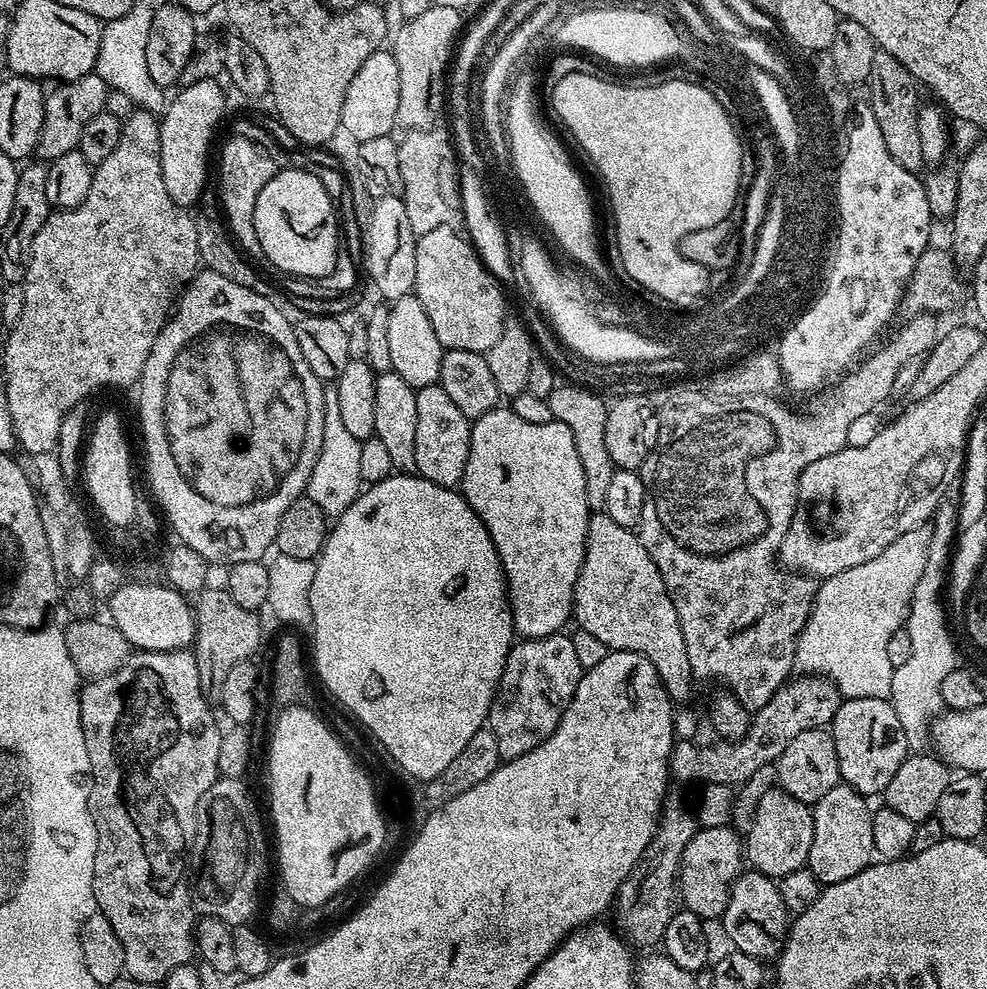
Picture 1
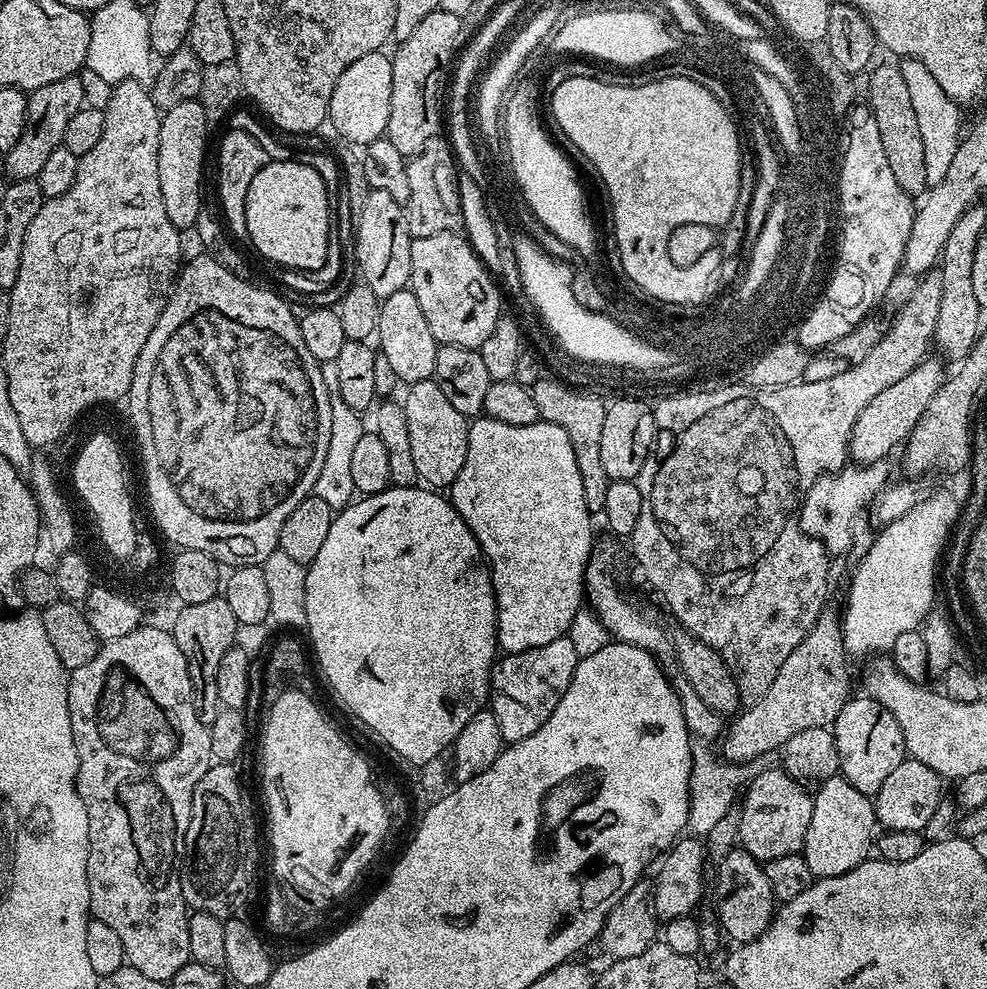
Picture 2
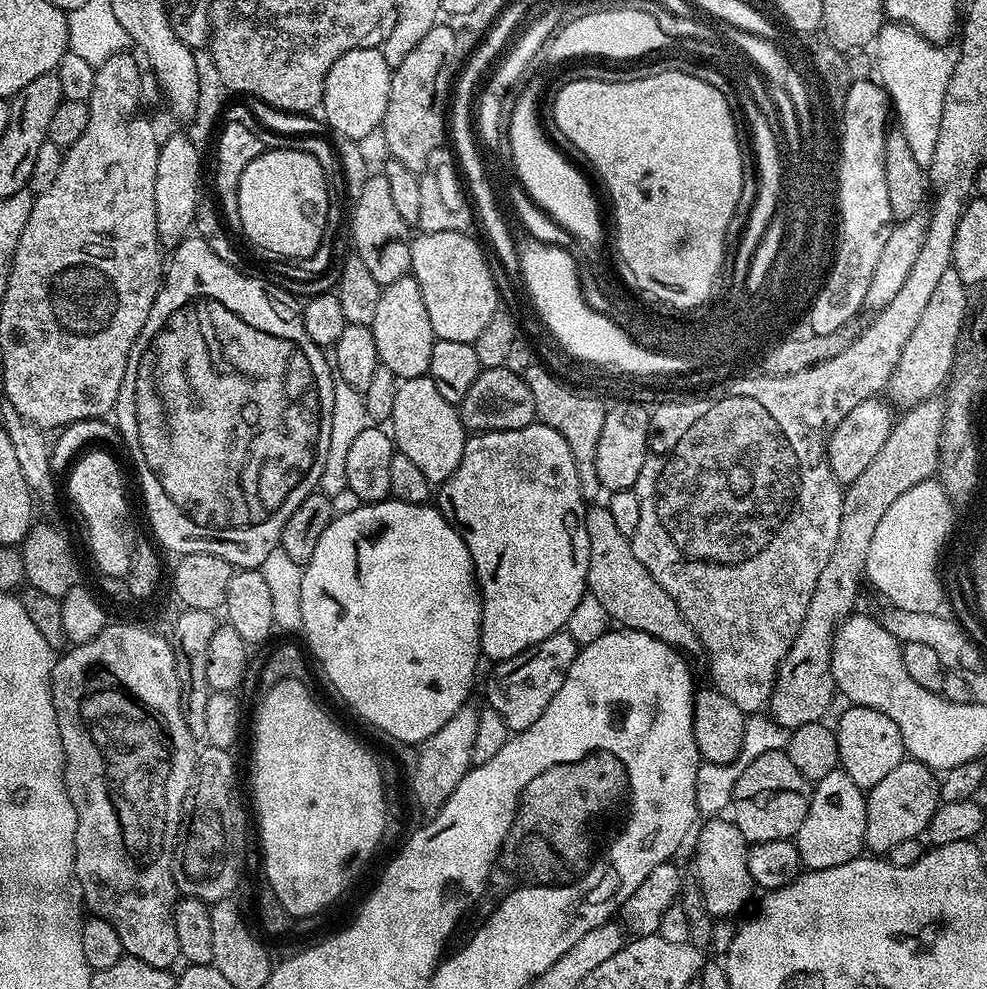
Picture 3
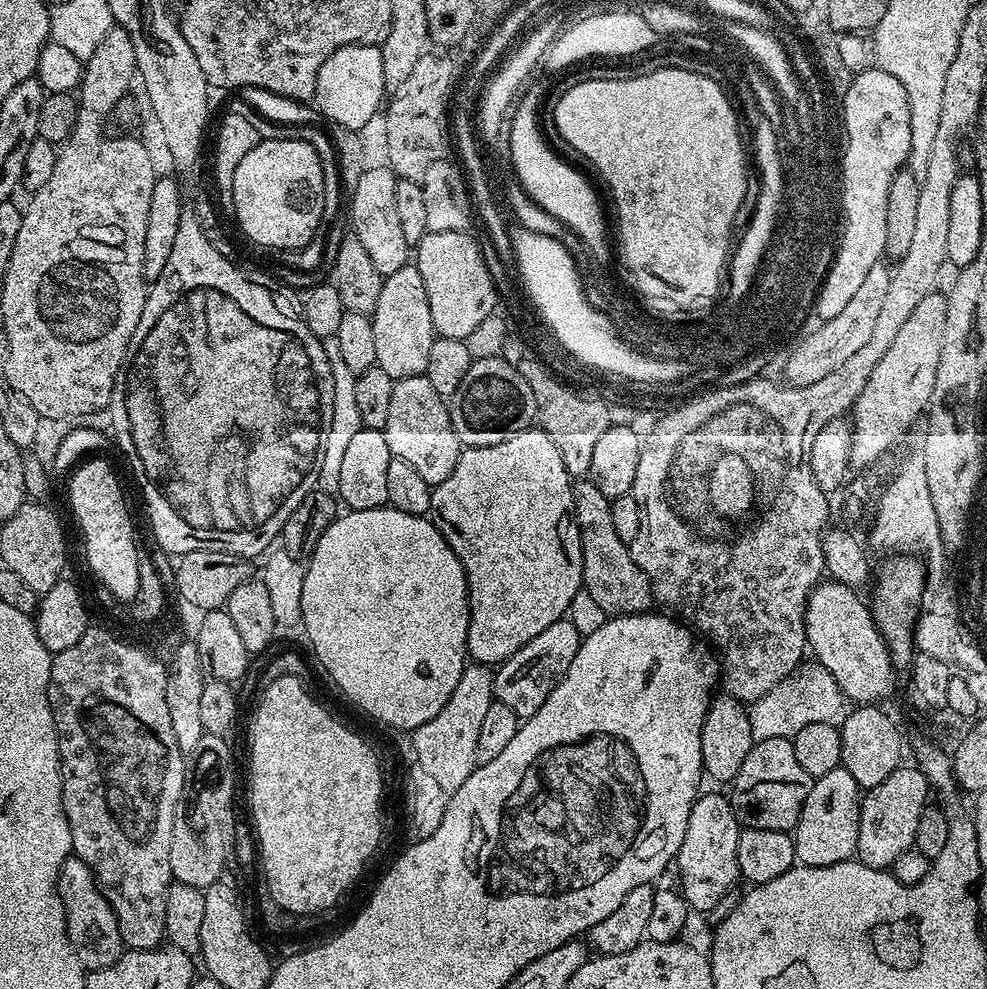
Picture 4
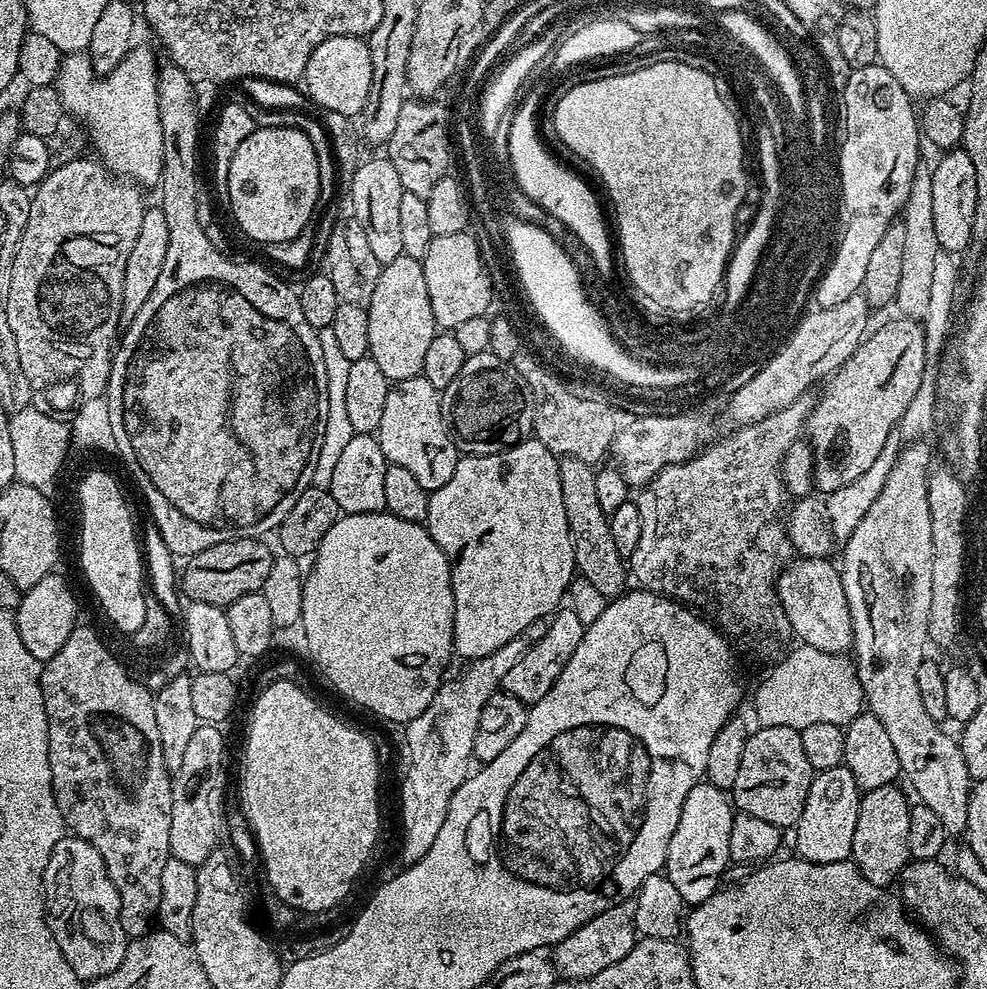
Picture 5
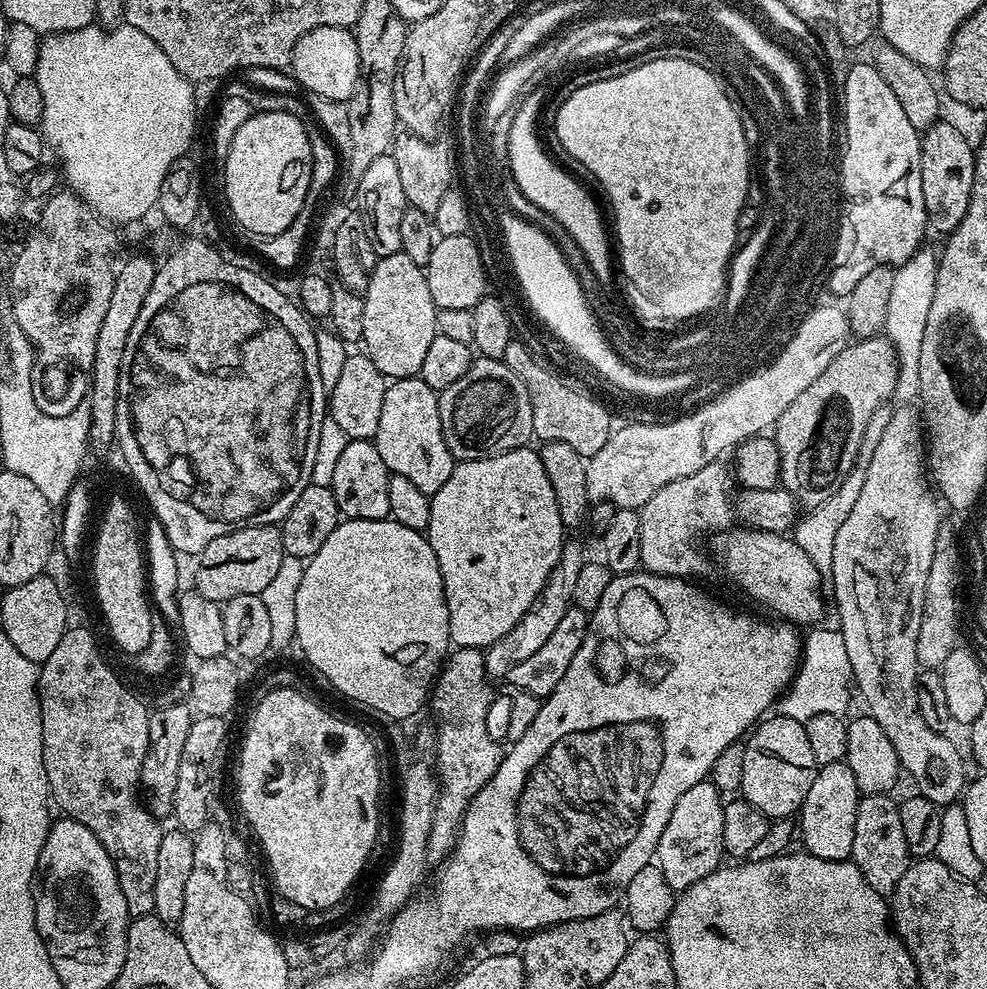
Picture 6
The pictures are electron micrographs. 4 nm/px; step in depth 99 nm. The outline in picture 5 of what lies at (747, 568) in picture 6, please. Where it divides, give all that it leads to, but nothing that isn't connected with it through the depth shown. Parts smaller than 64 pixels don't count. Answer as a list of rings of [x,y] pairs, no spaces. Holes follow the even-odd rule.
[[[810,556],[789,563],[776,579],[776,593],[792,627],[793,637],[801,645],[809,644],[818,650],[843,654],[853,647],[846,590],[842,590],[840,569],[831,559]]]

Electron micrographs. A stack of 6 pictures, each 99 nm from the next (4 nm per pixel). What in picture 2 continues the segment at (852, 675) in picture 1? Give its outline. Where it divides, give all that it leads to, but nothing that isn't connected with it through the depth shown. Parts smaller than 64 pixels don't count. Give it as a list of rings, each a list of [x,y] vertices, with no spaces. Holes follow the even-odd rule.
[[[948,492],[925,495],[906,514],[896,520],[887,521],[884,529],[875,533],[868,553],[859,557],[852,585],[848,588],[848,605],[842,612],[844,646],[853,657],[864,656],[867,652],[884,654],[892,649],[901,634],[915,632],[933,611],[932,599],[936,596],[936,563],[940,564],[942,553],[961,518],[962,504]]]

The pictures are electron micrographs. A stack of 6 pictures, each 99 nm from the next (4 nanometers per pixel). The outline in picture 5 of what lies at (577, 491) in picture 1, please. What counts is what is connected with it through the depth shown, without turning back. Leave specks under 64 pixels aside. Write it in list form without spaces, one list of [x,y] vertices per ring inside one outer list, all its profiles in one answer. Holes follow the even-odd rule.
[[[535,438],[521,440],[514,447],[498,454],[485,456],[461,455],[459,462],[454,466],[454,474],[446,486],[434,490],[428,497],[430,510],[426,527],[434,542],[446,554],[449,564],[452,565],[452,589],[454,590],[454,634],[452,635],[452,651],[457,657],[461,656],[464,662],[471,662],[478,658],[486,658],[486,654],[494,654],[501,646],[506,646],[510,638],[518,638],[534,622],[551,617],[561,607],[562,601],[568,595],[568,587],[572,585],[577,575],[574,546],[570,538],[570,530],[566,522],[566,506],[562,502],[562,478],[558,478],[560,460],[542,442]]]

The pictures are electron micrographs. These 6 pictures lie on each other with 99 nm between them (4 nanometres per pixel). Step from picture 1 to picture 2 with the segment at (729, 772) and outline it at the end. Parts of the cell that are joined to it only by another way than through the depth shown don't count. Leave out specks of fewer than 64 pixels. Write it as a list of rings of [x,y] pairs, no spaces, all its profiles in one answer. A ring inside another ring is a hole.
[[[831,610],[821,612],[814,622],[814,626],[806,634],[806,638],[802,638],[802,642],[798,642],[794,654],[790,654],[786,658],[786,662],[782,662],[782,670],[778,670],[778,678],[774,678],[774,682],[770,682],[770,690],[766,690],[766,694],[762,694],[762,698],[758,698],[756,704],[747,705],[727,725],[722,739],[719,741],[720,748],[724,751],[723,759],[734,764],[756,762],[759,761],[759,756],[764,756],[767,752],[774,751],[775,748],[776,751],[783,749],[784,743],[790,738],[794,738],[794,734],[799,734],[802,730],[827,728],[832,725],[838,718],[842,706],[846,706],[846,702],[850,698],[850,692],[848,692],[849,656],[850,653],[844,646],[844,630],[837,613],[835,616]]]

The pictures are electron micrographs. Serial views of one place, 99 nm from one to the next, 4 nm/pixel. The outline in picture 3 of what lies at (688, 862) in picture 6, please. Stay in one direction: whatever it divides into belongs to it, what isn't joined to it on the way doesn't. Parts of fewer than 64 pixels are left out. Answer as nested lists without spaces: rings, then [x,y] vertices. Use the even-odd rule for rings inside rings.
[[[708,818],[699,825],[696,836],[696,880],[700,883],[700,896],[709,917],[736,916],[748,904],[754,893],[750,869],[746,866],[749,842],[728,818]]]

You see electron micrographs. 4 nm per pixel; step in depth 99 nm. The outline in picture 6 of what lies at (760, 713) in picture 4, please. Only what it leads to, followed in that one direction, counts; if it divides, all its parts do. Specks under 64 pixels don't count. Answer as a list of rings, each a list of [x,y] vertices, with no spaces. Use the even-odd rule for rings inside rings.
[[[820,626],[809,632],[802,642],[801,663],[796,676],[778,701],[779,715],[802,722],[817,714],[843,715],[850,702],[850,690],[854,686],[846,642],[840,631],[828,631]]]

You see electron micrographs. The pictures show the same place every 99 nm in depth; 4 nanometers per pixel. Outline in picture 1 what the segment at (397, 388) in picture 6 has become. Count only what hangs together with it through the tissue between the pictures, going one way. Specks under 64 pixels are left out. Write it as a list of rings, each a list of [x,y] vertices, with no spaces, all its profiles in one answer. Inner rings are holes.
[[[439,382],[416,389],[418,402],[418,431],[414,433],[414,458],[416,472],[424,479],[443,488],[456,488],[466,470],[466,458],[470,454],[472,424],[467,416],[454,406],[454,402],[442,390]]]

